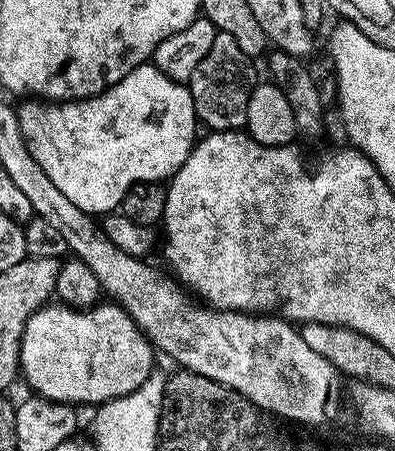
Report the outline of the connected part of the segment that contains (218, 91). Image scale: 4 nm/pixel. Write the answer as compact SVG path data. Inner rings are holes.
M216 31L209 54L197 62L189 81L195 114L200 125L211 132L238 132L246 129L249 98L255 89L257 77L252 57L237 46L232 34Z

